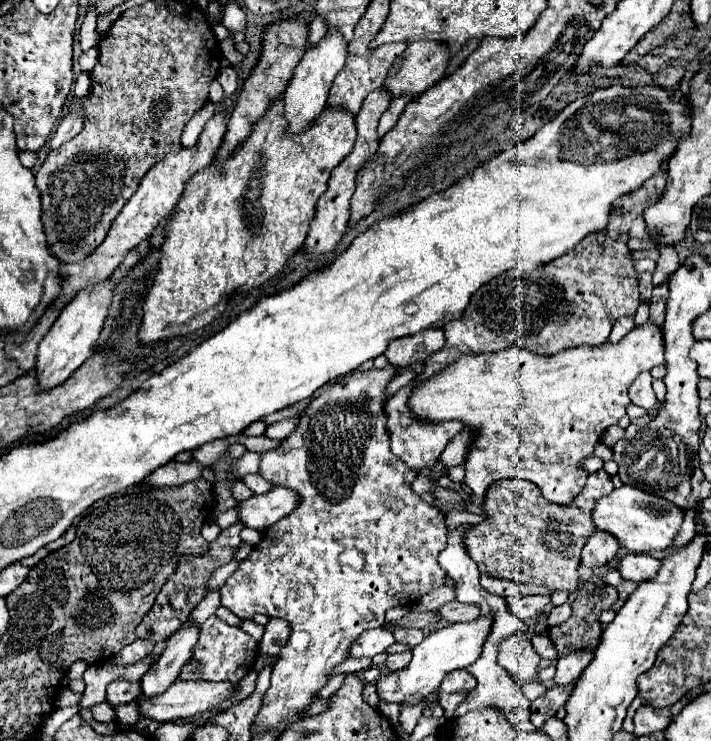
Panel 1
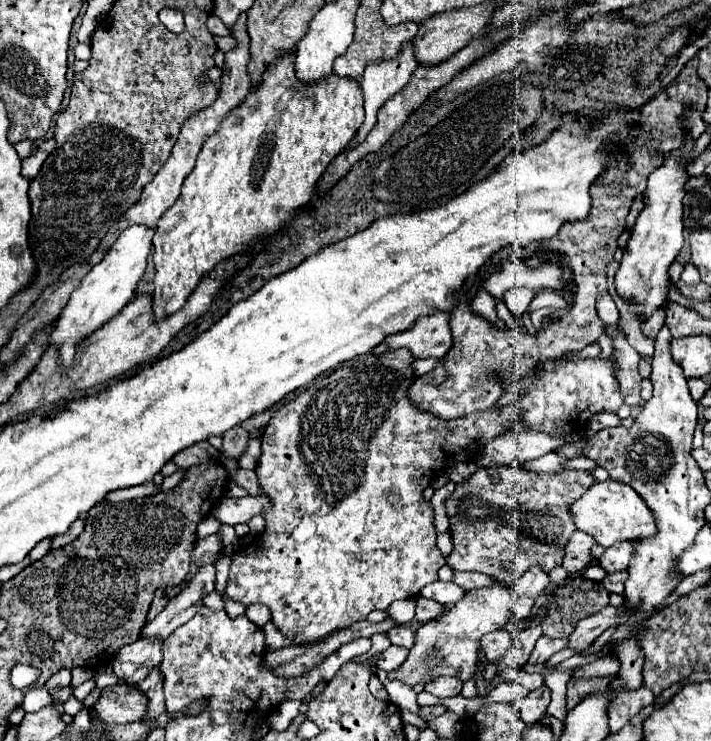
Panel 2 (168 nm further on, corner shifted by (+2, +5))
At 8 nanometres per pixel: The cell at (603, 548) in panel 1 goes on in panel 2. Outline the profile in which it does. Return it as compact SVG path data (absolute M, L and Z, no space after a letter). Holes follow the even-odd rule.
M575 531L571 535L571 539L567 541L567 549L565 549L565 557L563 557L563 567L569 573L579 573L583 571L587 565L591 565L591 555L589 549L595 545L593 537L583 533L583 531Z

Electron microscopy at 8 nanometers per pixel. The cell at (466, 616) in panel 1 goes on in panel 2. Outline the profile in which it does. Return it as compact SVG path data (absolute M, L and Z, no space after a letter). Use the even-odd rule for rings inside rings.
M421 595L415 599L417 601L417 611L415 611L415 621L417 623L427 623L429 619L433 619L443 605L431 601L431 599L423 599Z

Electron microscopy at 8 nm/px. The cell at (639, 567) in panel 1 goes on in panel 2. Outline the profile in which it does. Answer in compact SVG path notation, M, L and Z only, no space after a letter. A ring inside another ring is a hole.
M629 541L613 543L613 545L607 547L605 553L597 559L597 565L599 565L601 569L605 569L607 573L623 571L623 569L627 569L631 555L633 555L633 545L631 545Z

